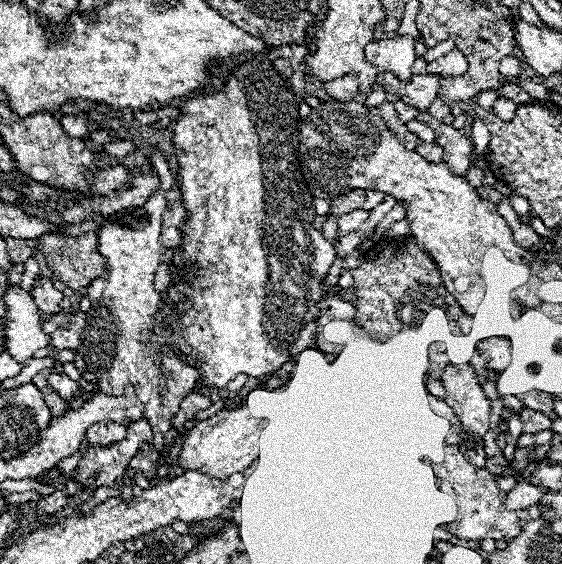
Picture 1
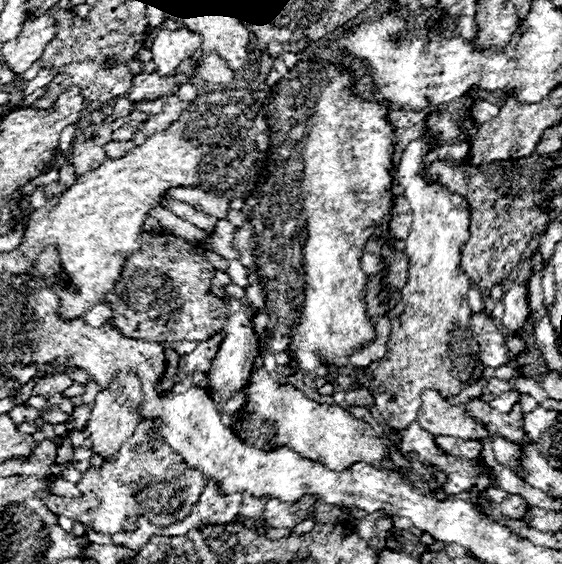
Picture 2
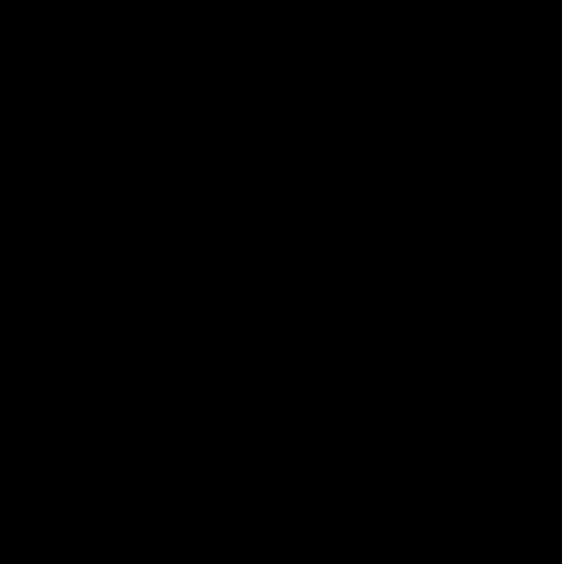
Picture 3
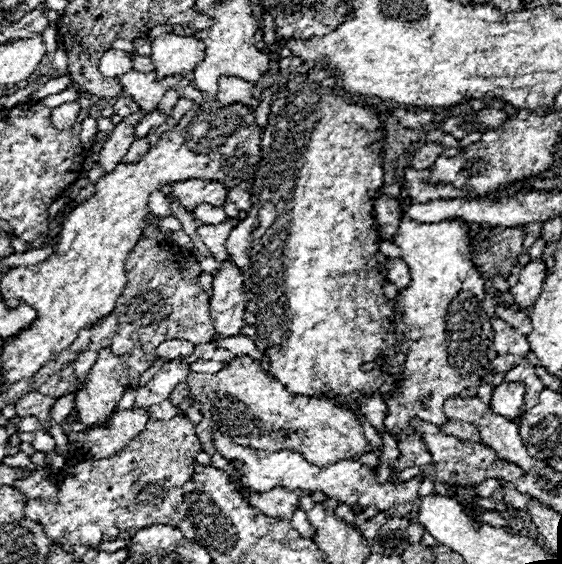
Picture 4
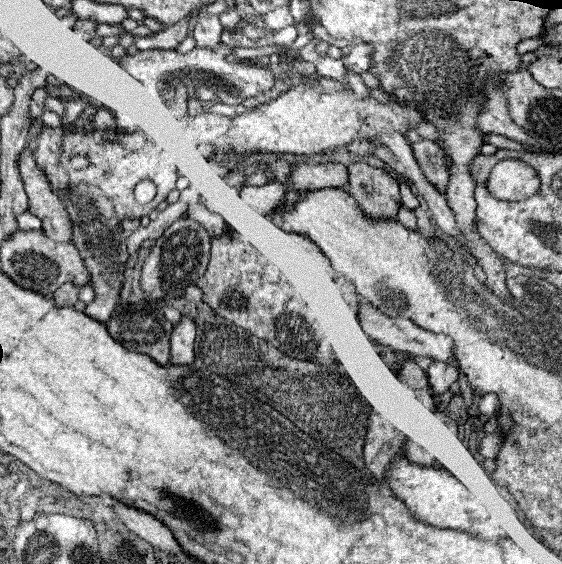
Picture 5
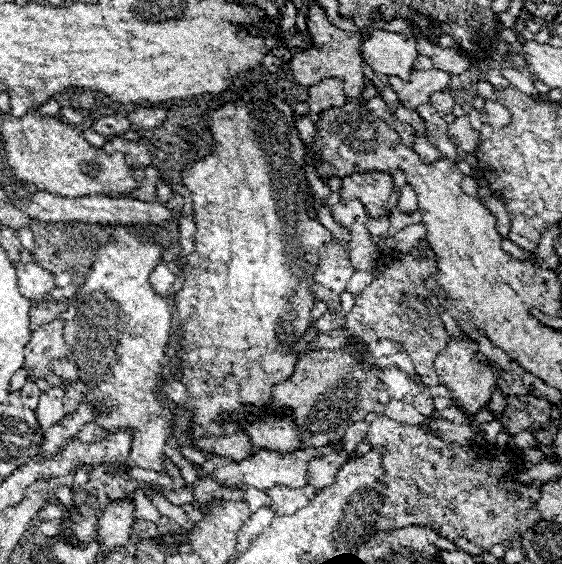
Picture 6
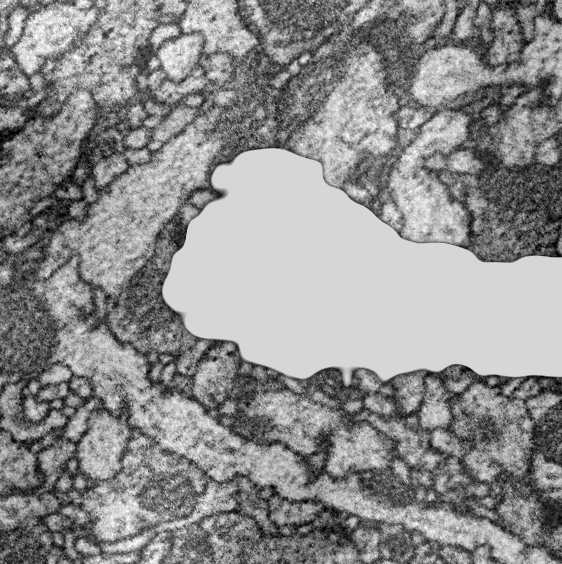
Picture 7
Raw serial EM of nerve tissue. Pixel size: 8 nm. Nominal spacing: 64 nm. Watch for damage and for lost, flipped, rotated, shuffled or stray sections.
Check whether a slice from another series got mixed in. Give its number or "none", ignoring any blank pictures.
5

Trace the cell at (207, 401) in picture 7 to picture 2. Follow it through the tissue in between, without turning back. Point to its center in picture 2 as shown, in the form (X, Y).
(236, 356)

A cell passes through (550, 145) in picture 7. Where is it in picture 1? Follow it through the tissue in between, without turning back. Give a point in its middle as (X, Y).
(3, 157)

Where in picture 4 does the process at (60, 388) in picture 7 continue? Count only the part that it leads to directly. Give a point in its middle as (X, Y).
(38, 405)

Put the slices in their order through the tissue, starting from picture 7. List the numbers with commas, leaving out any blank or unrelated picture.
7, 2, 1, 4, 6

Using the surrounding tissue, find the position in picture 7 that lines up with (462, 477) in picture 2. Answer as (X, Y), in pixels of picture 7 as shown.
(453, 472)

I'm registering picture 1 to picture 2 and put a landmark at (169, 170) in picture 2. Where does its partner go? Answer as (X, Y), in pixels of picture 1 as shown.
(380, 176)

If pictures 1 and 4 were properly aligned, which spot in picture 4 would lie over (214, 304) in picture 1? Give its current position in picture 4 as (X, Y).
(341, 296)

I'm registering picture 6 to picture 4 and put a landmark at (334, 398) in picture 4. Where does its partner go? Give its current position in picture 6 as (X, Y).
(227, 398)

